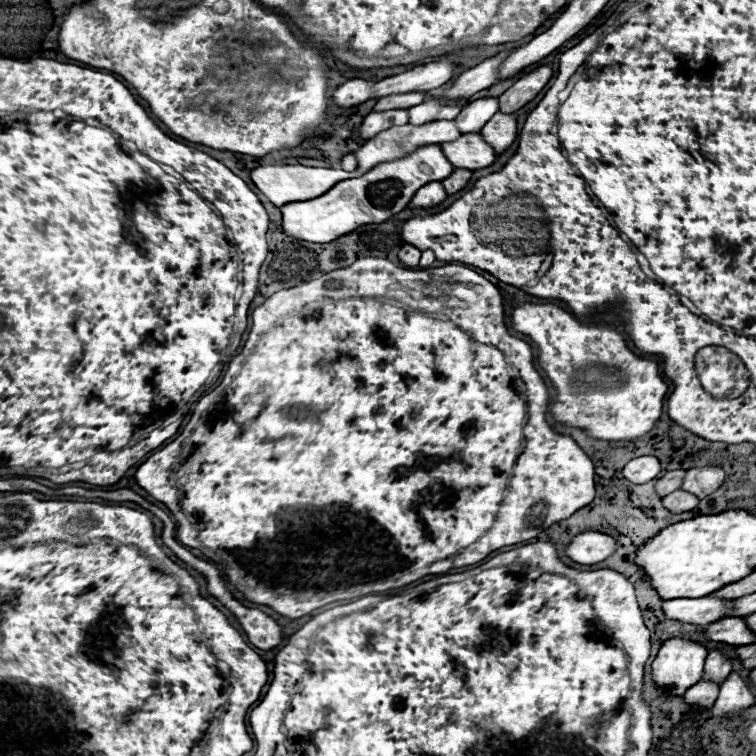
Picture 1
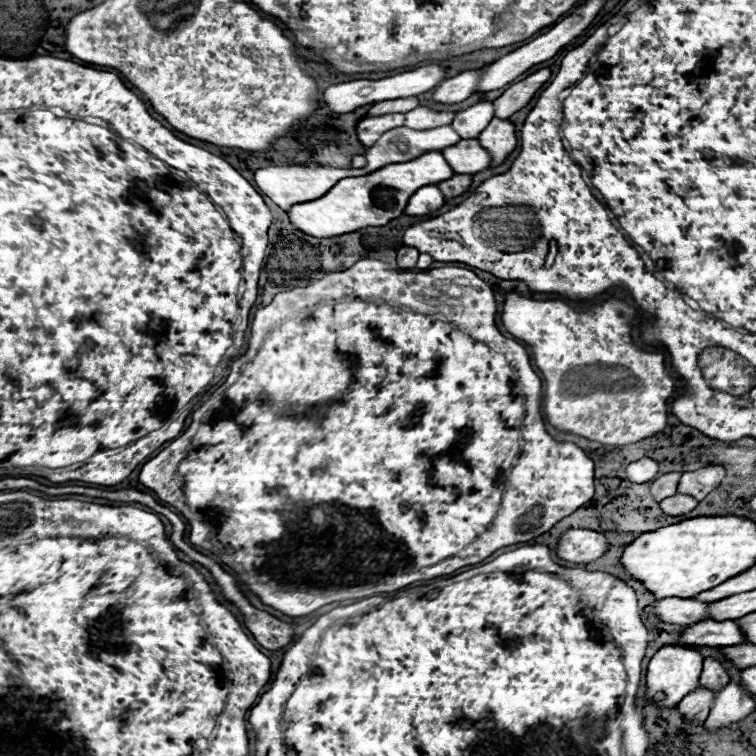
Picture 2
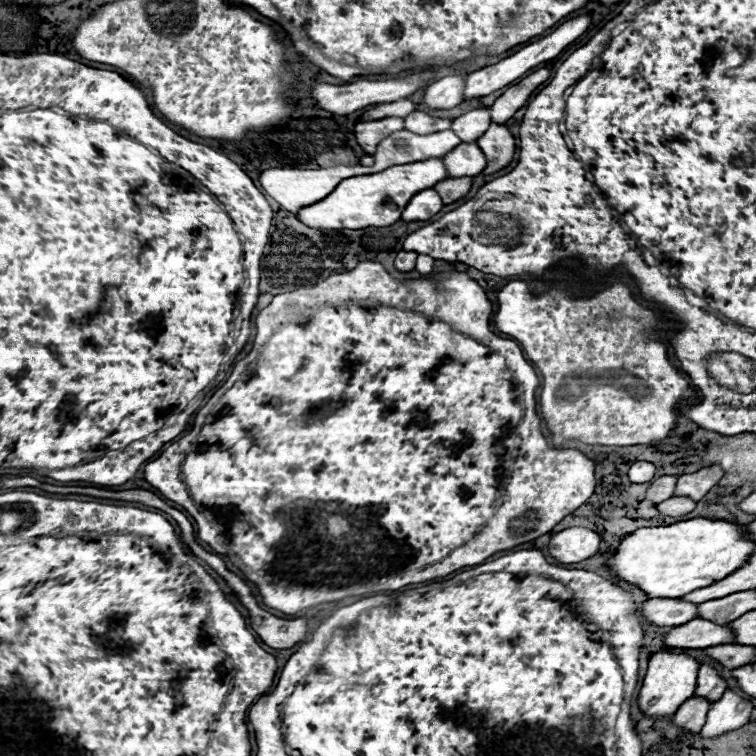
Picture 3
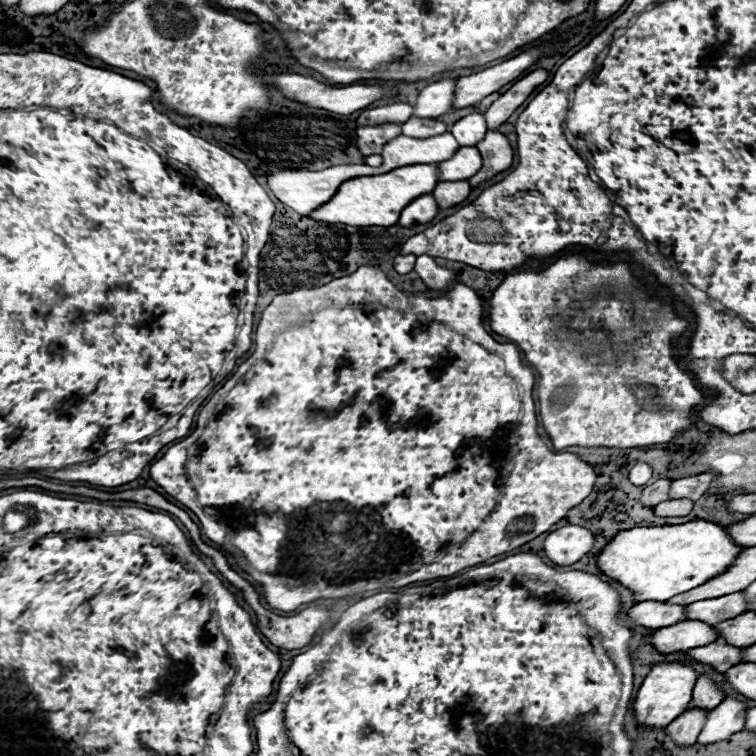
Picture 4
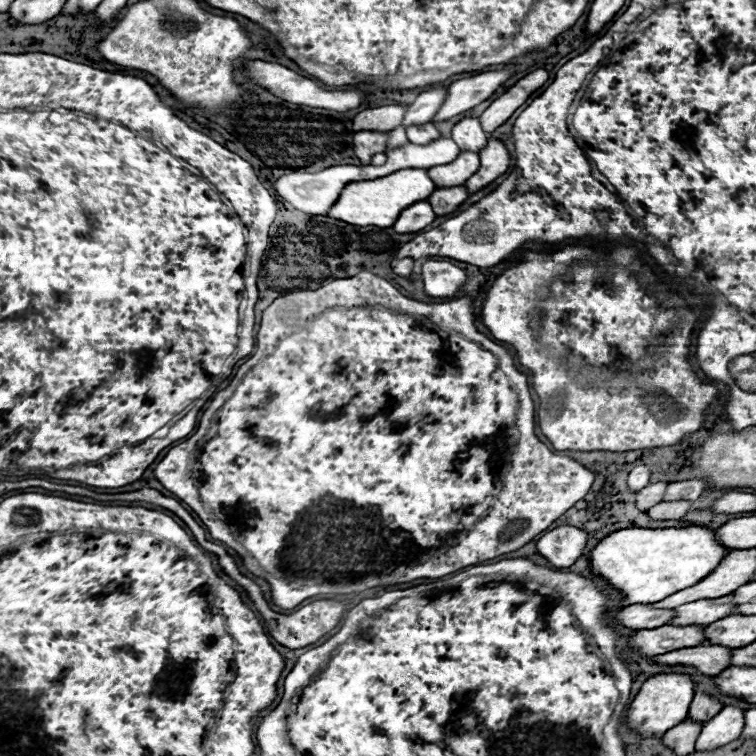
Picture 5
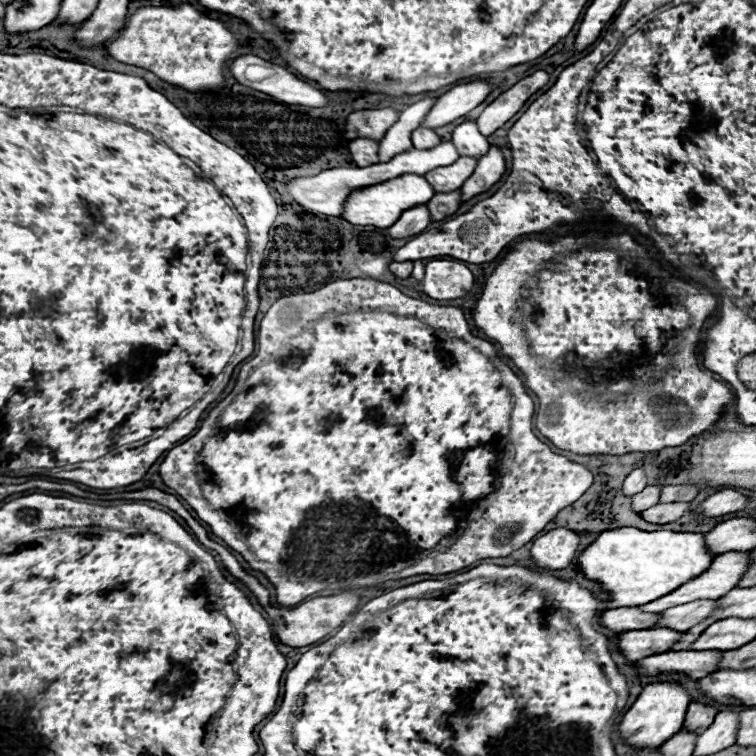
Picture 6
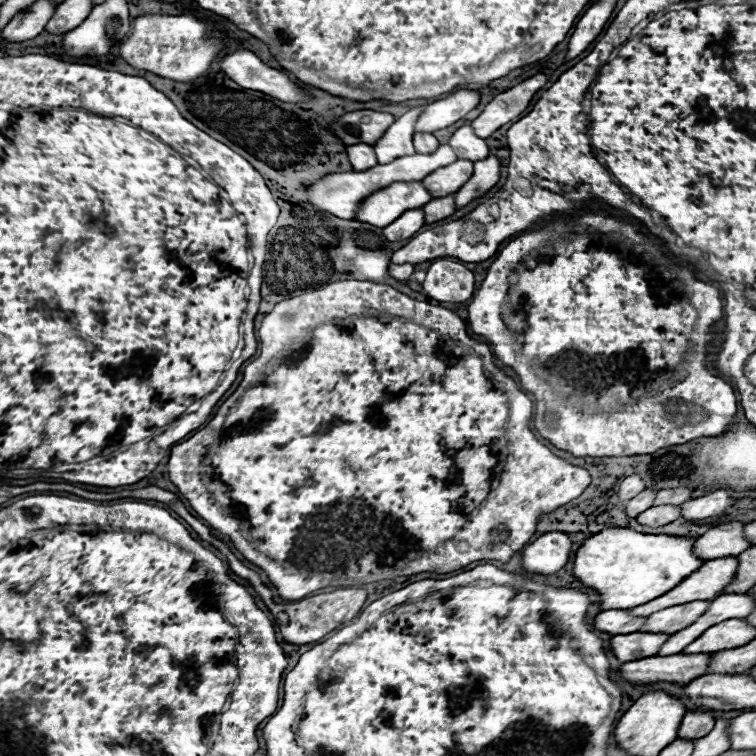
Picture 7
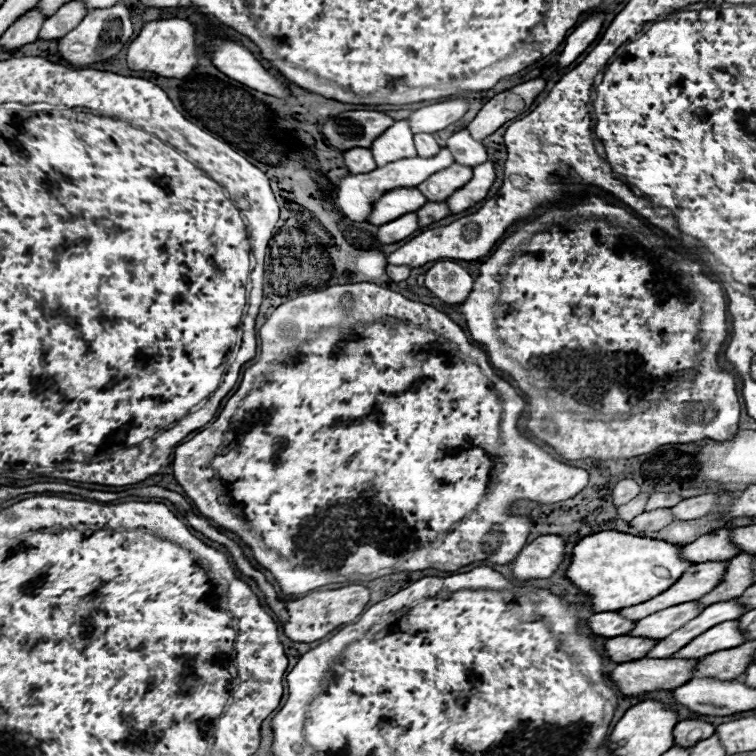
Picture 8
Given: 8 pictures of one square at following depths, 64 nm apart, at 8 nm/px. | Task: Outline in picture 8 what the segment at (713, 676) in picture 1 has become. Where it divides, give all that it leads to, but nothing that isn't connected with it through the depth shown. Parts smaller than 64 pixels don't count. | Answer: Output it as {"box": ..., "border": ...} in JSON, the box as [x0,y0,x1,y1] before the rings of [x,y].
{"box":[674,720,714,746],"border":[[[682,720],[674,728],[674,744],[678,746],[696,746],[696,742],[710,738],[714,734],[714,726],[702,720]]]}

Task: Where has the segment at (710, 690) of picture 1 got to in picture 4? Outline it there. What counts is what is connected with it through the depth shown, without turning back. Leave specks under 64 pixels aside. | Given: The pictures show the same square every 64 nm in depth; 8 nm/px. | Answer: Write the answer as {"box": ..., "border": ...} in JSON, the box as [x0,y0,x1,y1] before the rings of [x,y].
{"box":[666,708,706,748],"border":[[[688,708],[680,718],[676,718],[668,728],[666,728],[666,736],[680,748],[688,748],[696,742],[702,726],[704,726],[704,718],[706,712],[704,710],[696,710],[696,708]]]}

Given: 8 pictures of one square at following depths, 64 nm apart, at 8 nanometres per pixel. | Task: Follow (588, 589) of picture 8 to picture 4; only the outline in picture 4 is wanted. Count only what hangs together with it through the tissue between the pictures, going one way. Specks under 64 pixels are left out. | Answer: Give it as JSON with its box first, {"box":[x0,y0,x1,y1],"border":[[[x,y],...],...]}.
{"box":[596,520,744,602],"border":[[[694,520],[678,526],[630,528],[618,532],[596,556],[598,568],[612,580],[632,590],[636,602],[664,602],[722,574],[744,548],[734,544],[724,526]]]}

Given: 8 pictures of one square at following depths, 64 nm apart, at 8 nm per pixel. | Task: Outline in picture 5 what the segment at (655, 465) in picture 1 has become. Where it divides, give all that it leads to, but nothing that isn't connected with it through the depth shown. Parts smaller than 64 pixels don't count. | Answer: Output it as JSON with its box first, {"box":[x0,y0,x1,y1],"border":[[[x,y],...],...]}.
{"box":[628,466,650,492],"border":[[[636,466],[630,476],[628,476],[628,490],[630,492],[638,492],[642,490],[644,486],[648,486],[648,480],[650,480],[650,472],[646,466]]]}

